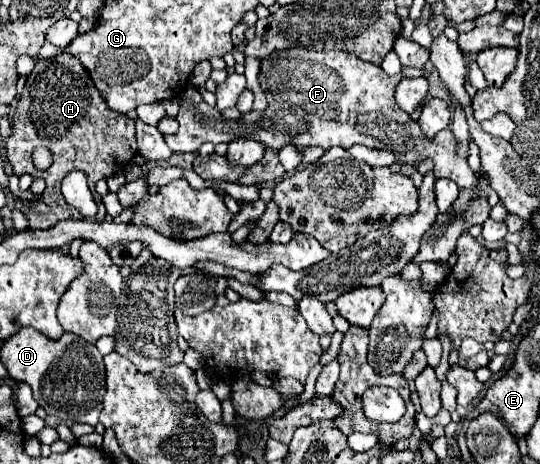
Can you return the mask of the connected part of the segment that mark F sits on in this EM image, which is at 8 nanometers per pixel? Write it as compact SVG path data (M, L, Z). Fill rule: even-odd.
M302 47L278 51L262 59L260 83L268 99L264 111L250 111L230 121L204 101L198 107L186 103L180 107L180 131L164 139L174 153L196 153L206 141L218 145L230 143L236 137L260 141L274 151L280 151L284 145L294 145L296 149L314 145L322 149L348 149L352 145L364 145L368 149L390 151L404 165L430 157L434 159L437 178L452 179L458 187L476 187L478 179L474 179L468 161L458 155L458 143L452 131L444 129L428 143L420 125L396 105L394 89L400 79L400 75L390 77L380 65L364 63L346 51L314 51Z

